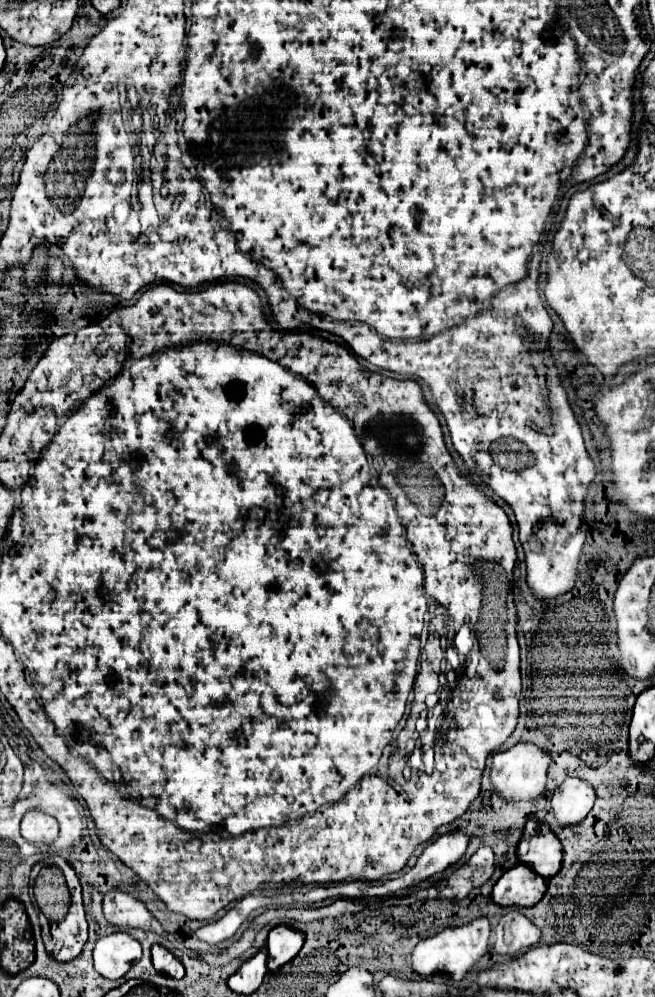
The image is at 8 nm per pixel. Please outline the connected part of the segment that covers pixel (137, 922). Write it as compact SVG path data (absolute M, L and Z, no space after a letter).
M109 891L103 899L103 915L105 919L121 929L143 929L151 931L153 917L147 911L147 907L121 891Z

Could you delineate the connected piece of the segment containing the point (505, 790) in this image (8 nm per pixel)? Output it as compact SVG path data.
M517 743L515 747L495 753L493 755L493 767L491 767L491 785L495 793L505 799L507 803L519 803L519 801L535 801L543 789L545 789L545 775L549 767L549 755L531 743Z

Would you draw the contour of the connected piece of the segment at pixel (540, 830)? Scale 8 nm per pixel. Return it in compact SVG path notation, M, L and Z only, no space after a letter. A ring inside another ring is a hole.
M529 819L525 833L517 847L517 857L523 865L531 867L541 877L549 879L561 869L561 843L551 833L551 829L539 821Z

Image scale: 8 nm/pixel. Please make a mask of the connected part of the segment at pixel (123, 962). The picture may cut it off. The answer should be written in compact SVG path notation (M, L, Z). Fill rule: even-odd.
M113 933L97 941L93 965L105 979L121 979L141 957L141 945L127 933Z

